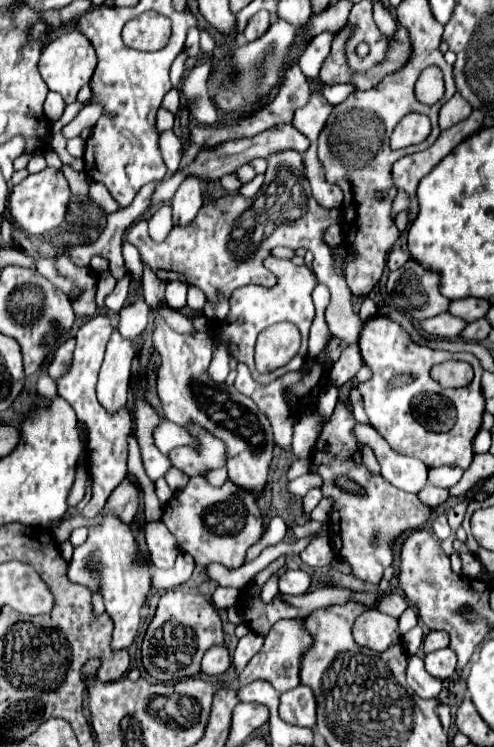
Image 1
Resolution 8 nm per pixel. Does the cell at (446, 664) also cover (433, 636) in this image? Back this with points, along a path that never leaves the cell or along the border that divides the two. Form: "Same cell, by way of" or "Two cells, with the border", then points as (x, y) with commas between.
Two cells, with the border (422, 655), (433, 653), (439, 651), (440, 649), (445, 649), (449, 646)

